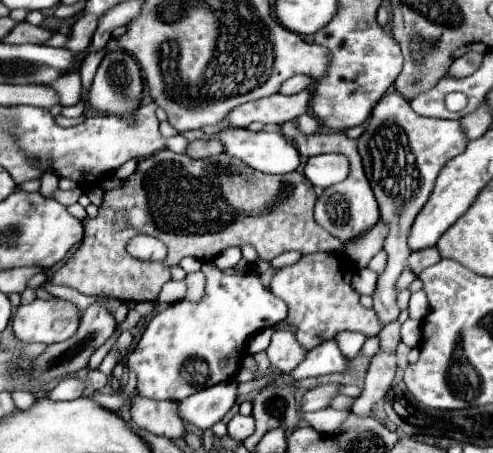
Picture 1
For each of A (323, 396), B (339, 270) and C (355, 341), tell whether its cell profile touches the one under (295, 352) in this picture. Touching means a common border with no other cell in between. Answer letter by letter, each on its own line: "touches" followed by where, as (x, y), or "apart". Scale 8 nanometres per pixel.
A: apart
B: touches (299, 343)
C: apart

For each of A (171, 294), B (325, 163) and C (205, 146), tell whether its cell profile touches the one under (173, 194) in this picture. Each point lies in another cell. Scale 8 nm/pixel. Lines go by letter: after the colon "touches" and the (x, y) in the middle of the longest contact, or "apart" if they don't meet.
A: touches (161, 289)
B: touches (308, 179)
C: touches (203, 158)

